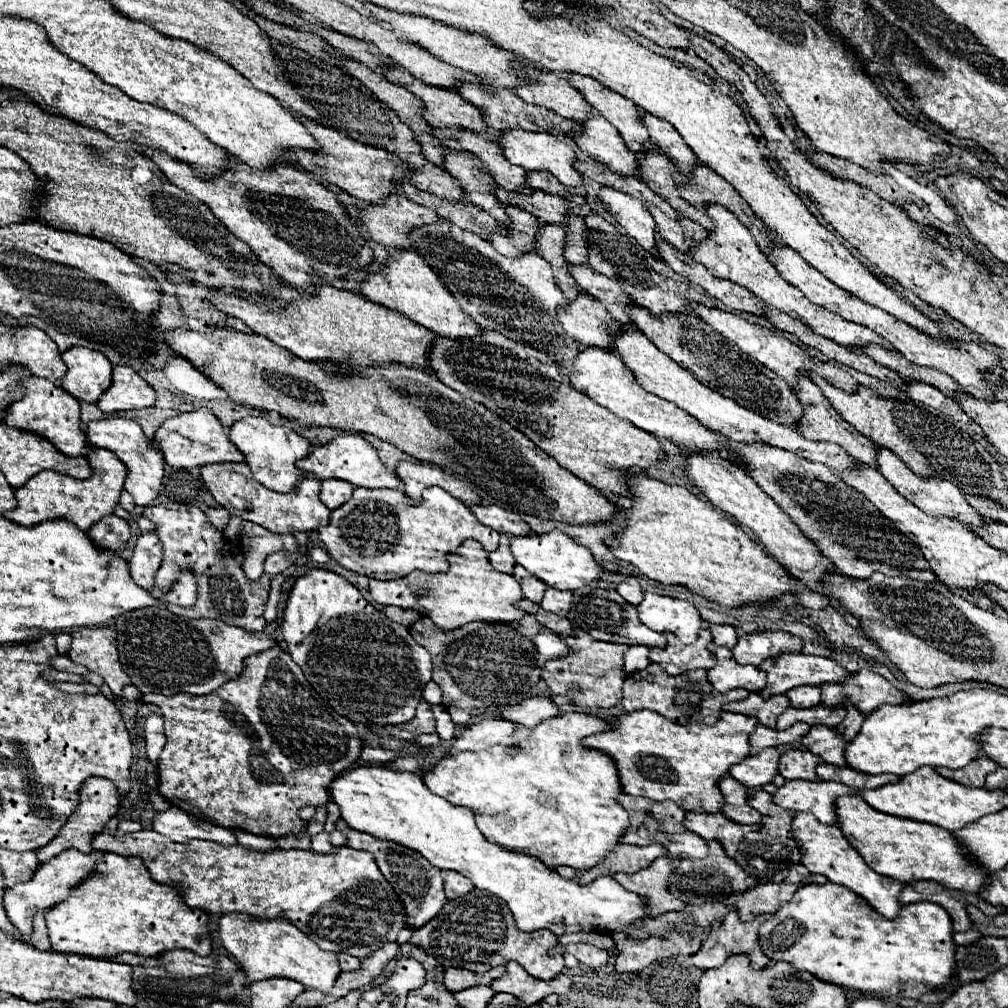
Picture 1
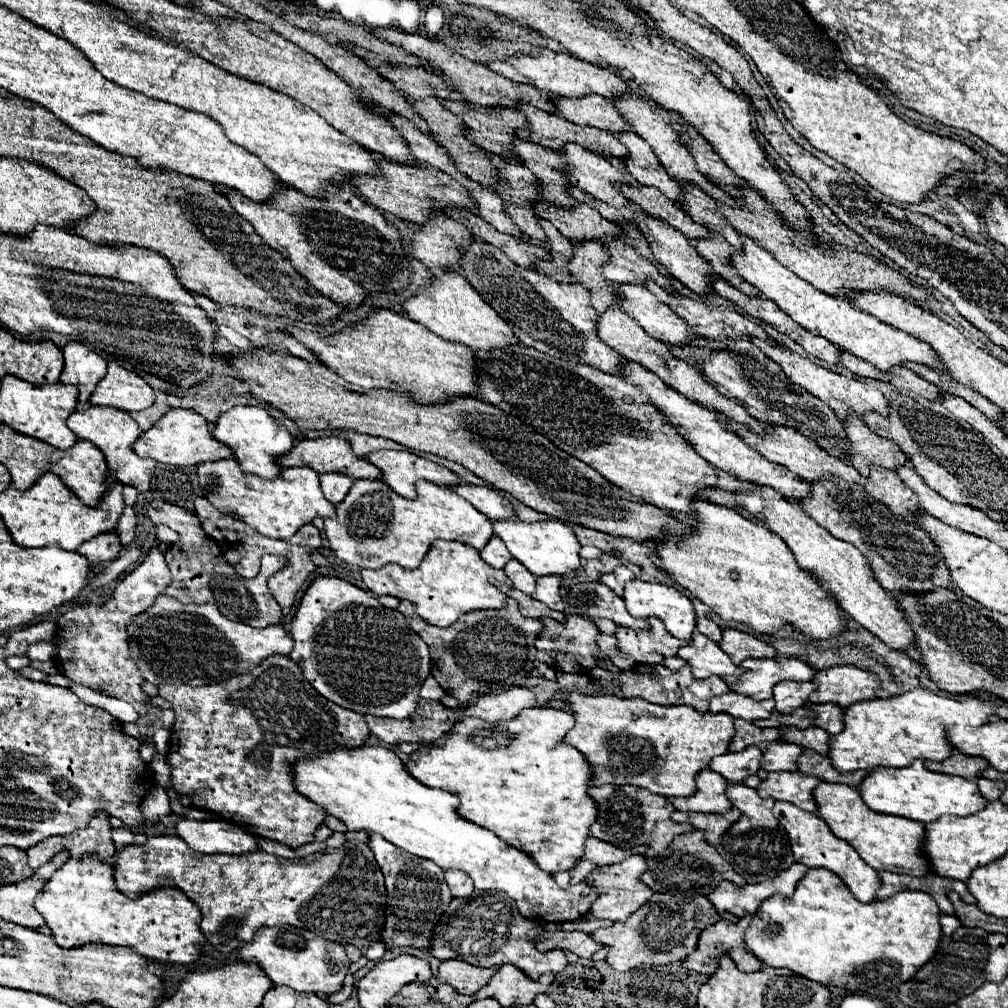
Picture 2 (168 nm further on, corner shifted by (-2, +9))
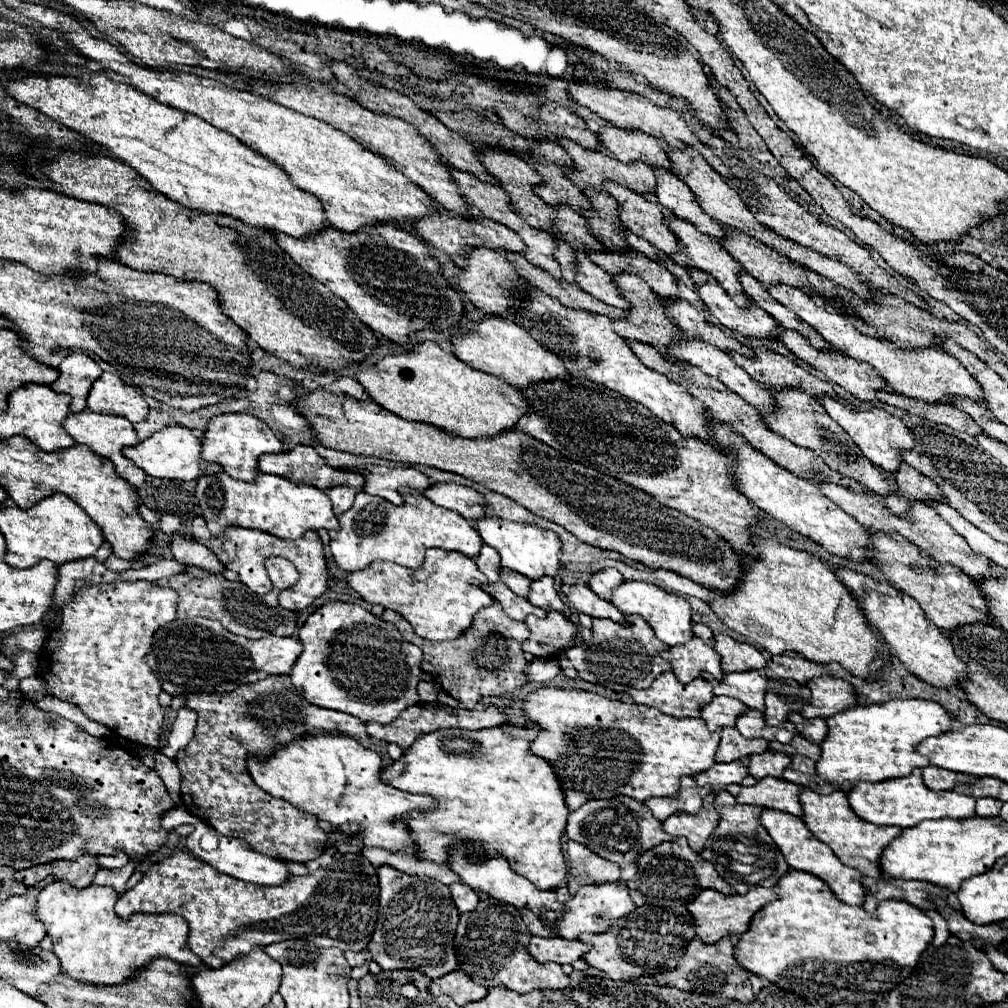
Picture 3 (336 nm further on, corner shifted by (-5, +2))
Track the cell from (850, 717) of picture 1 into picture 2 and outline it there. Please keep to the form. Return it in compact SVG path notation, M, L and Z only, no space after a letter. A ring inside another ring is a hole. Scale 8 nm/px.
M806 703L806 707L816 713L816 717L814 717L816 727L822 727L830 735L836 735L844 729L844 723L842 723L844 715L842 715L842 709L838 705L834 705L834 703L822 703L822 705Z

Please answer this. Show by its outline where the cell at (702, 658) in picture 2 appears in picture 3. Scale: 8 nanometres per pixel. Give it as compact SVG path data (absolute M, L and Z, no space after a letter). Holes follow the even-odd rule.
M697 636L693 640L689 640L687 644L671 646L667 652L663 652L663 658L667 662L671 662L675 676L683 684L693 682L703 672L709 672L717 680L723 678L721 656Z

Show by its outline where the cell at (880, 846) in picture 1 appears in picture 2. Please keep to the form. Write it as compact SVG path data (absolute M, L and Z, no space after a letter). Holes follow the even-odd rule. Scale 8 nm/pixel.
M820 783L814 789L814 801L818 805L820 819L826 821L830 831L850 843L856 853L876 871L892 871L892 873L906 873L914 877L928 875L928 861L924 859L922 845L924 845L924 825L918 821L910 821L896 815L880 815L866 807L866 803L860 799L858 791L848 785L836 785L836 783Z

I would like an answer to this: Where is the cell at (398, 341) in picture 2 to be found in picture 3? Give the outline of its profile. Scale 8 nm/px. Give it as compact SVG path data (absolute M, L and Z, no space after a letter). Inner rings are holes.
M421 342L413 350L387 354L379 360L379 364L361 370L357 380L369 398L385 410L405 420L435 424L465 438L495 436L513 428L519 416L531 410L523 396L507 382L463 364L455 354L445 352L435 342Z

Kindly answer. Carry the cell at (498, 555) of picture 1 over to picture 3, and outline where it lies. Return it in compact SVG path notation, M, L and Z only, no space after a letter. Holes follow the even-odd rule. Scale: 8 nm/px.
M483 546L479 556L475 558L479 570L489 578L489 582L497 582L499 580L499 572L501 572L501 564L499 564L499 554L495 552L495 548L491 546Z

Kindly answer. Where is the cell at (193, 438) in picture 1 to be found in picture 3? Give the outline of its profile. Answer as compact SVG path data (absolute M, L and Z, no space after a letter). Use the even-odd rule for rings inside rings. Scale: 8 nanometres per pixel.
M165 426L161 430L157 430L153 436L149 436L147 440L123 448L125 456L129 460L133 460L141 470L145 470L145 474L149 476L157 476L157 478L169 478L169 480L197 480L205 474L217 474L221 472L221 464L217 462L205 462L201 458L201 440L193 434L191 428L185 426Z

